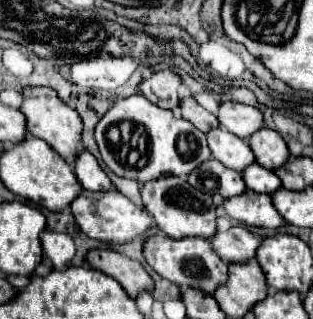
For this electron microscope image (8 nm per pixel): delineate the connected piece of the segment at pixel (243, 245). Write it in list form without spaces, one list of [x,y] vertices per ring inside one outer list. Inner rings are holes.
[[[232,226],[226,232],[216,232],[216,236],[210,238],[214,252],[224,262],[246,262],[256,256],[256,250],[260,246],[260,238],[256,238],[248,228],[244,226]]]

